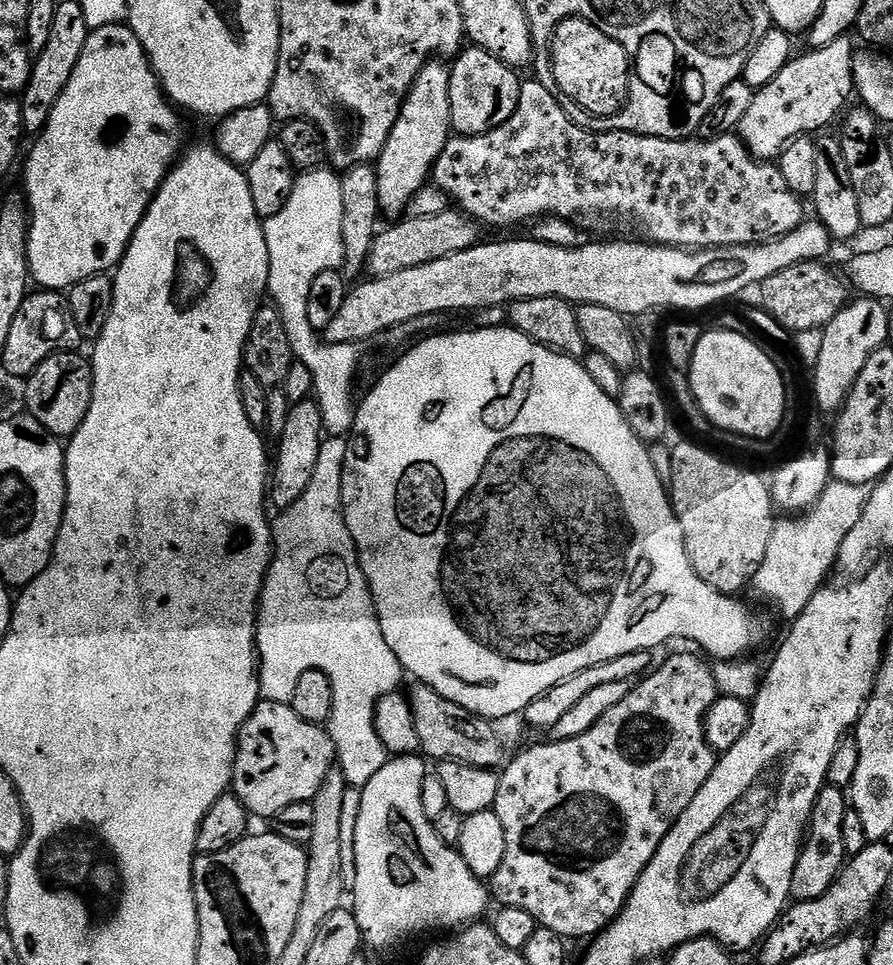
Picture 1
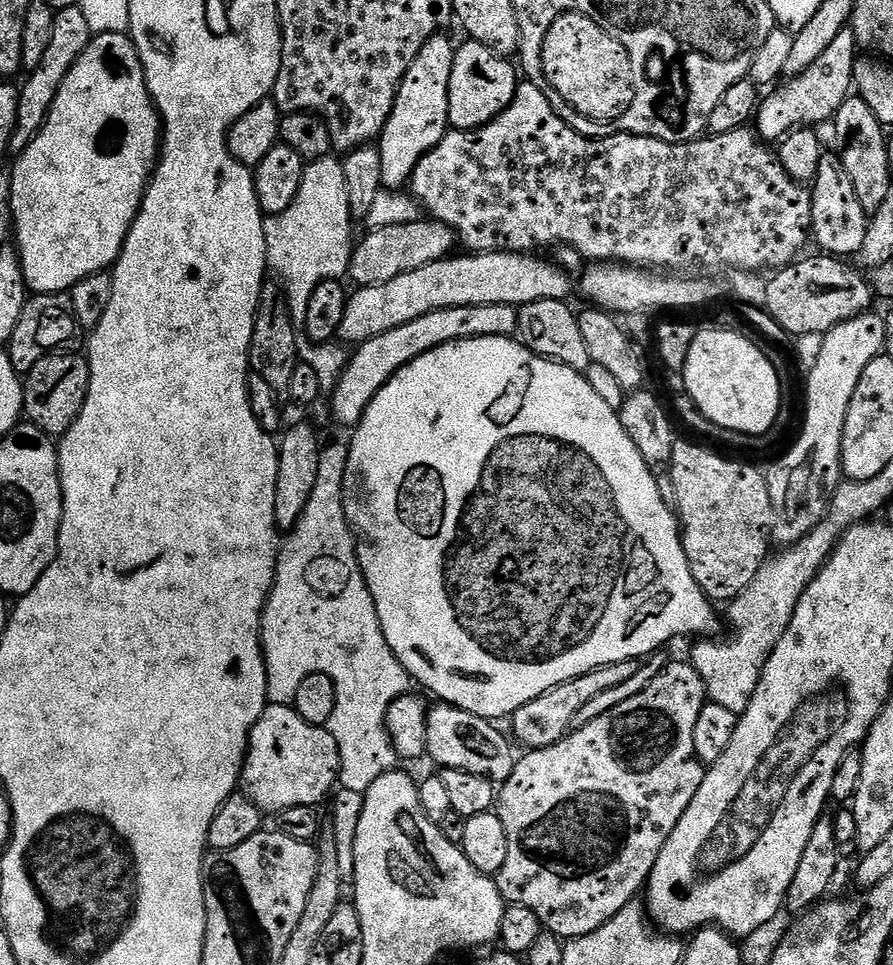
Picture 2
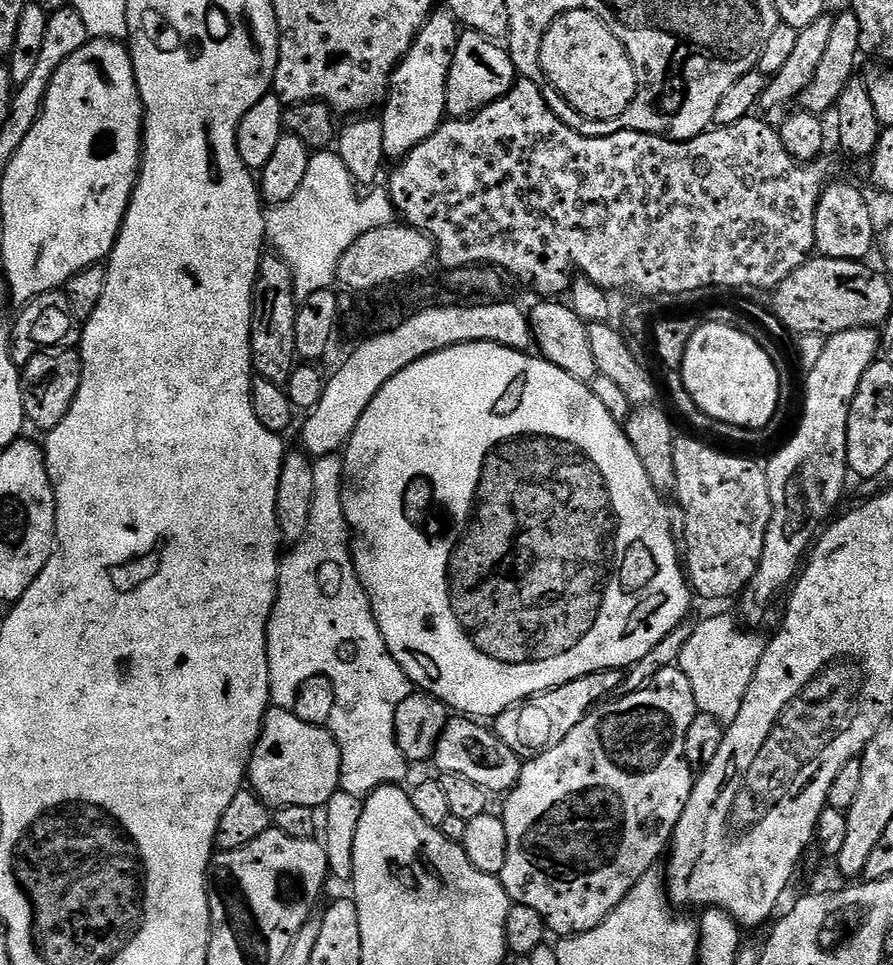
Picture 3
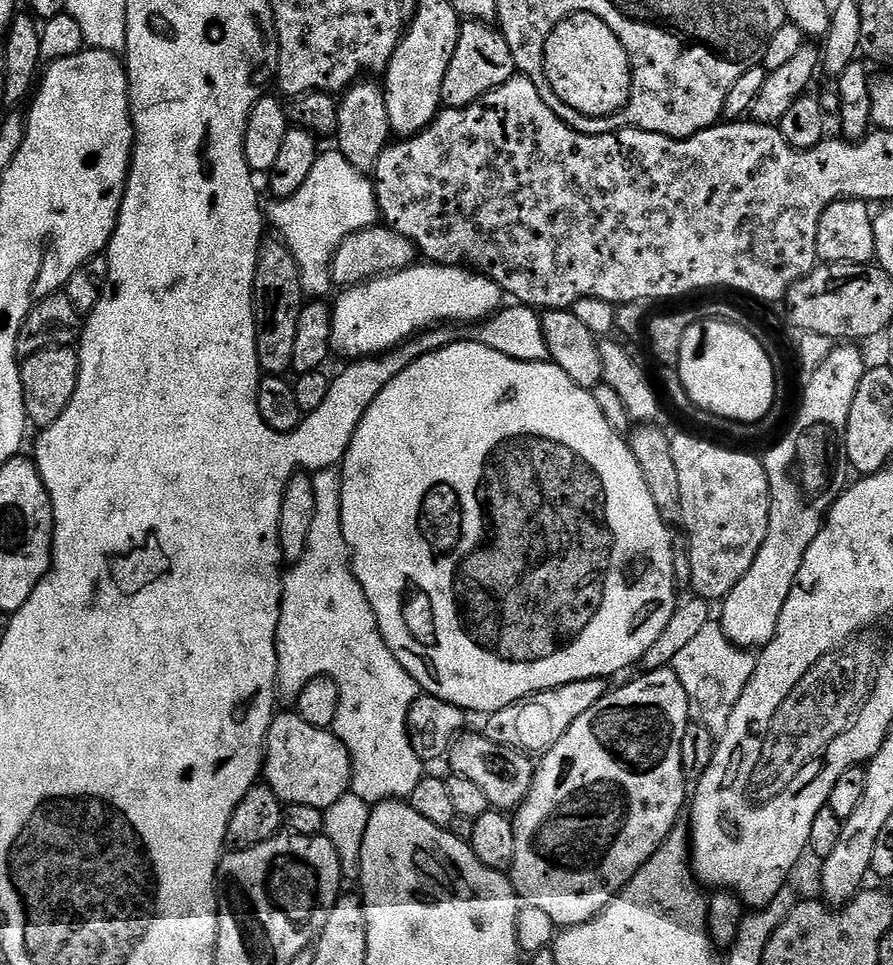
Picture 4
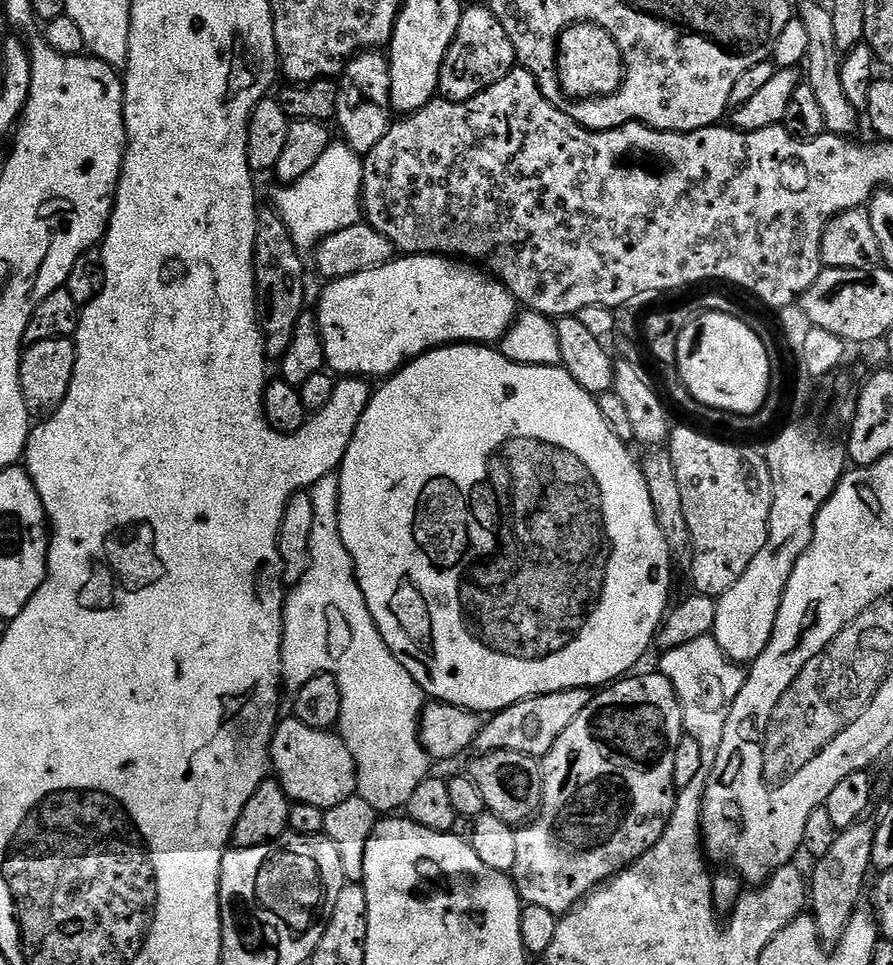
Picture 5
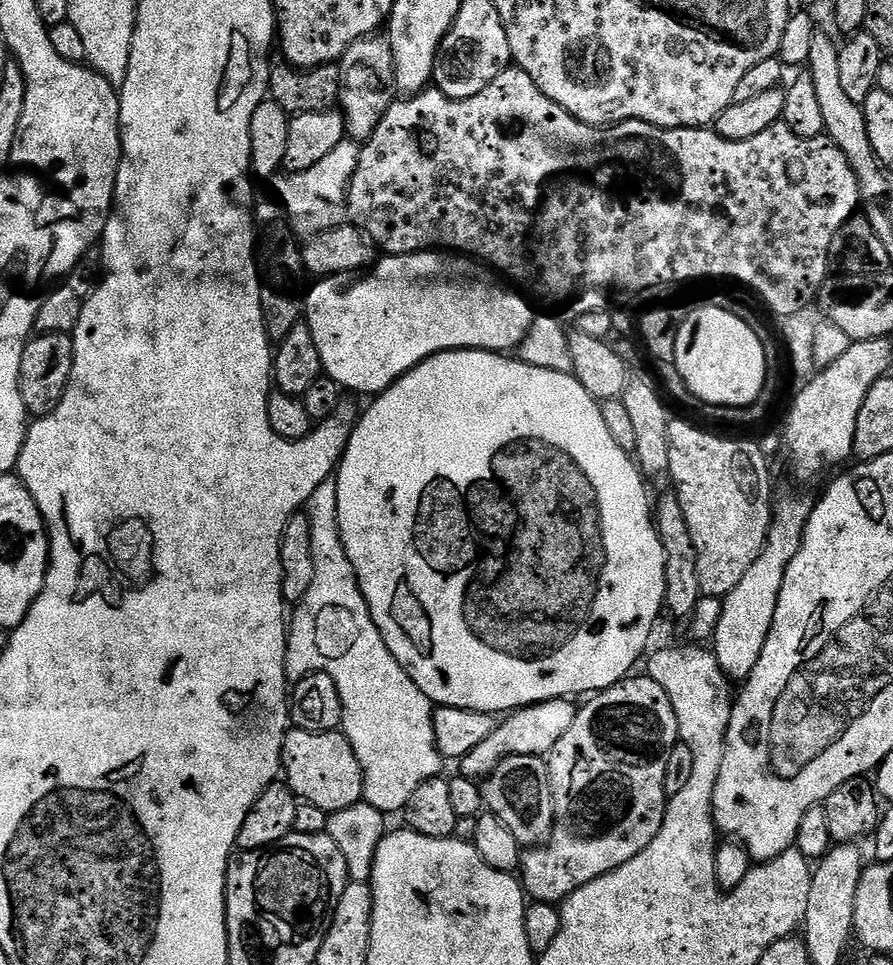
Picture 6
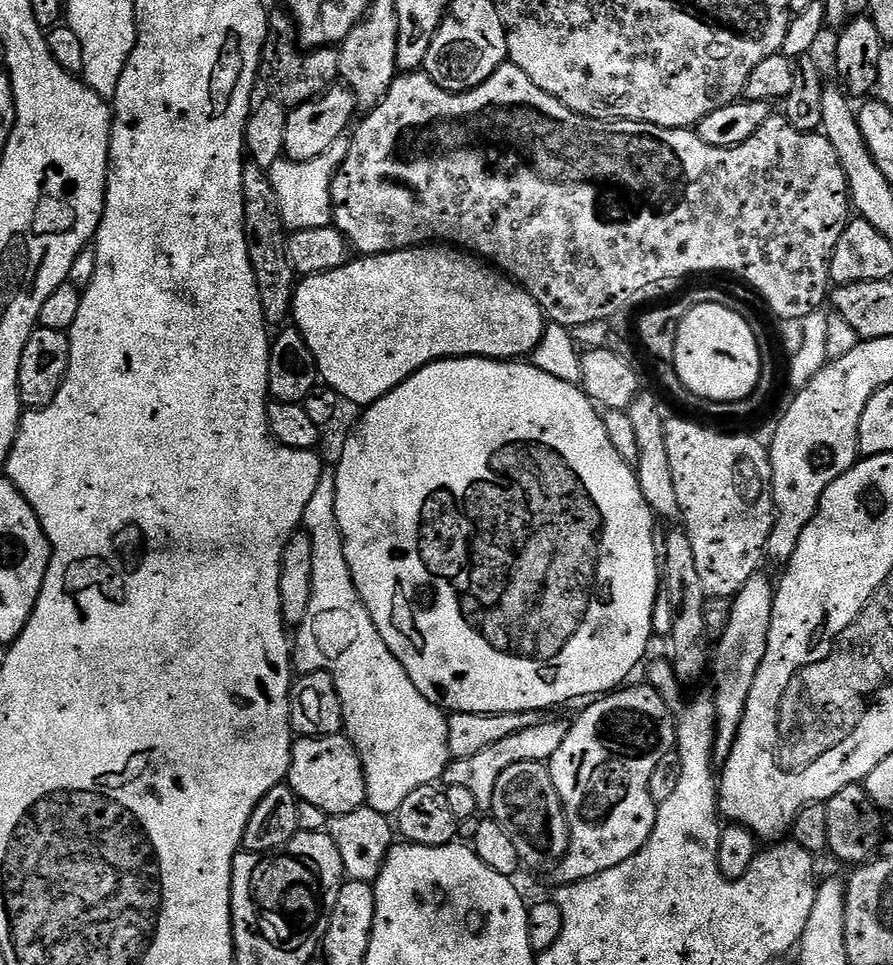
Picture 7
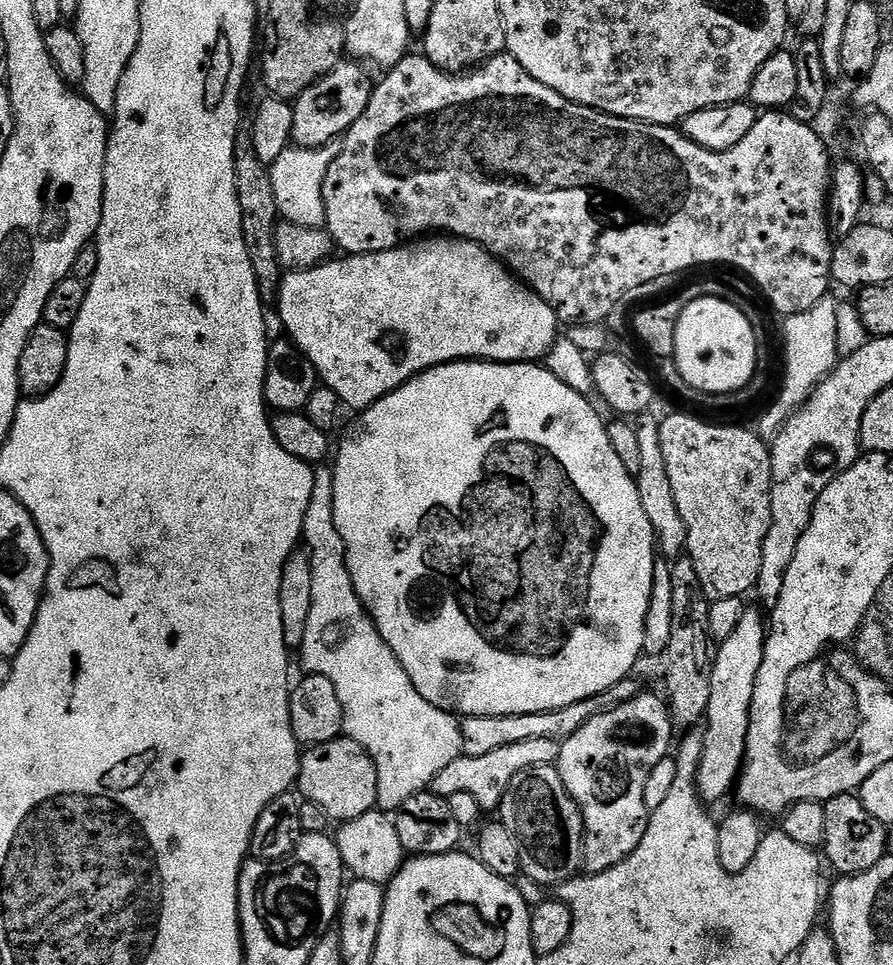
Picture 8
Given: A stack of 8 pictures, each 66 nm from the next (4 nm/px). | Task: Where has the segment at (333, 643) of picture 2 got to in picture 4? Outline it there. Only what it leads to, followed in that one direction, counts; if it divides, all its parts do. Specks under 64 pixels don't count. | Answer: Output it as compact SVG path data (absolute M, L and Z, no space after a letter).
M339 467L323 468L312 476L314 486L314 526L310 526L308 549L297 564L287 569L284 581L284 597L280 603L280 621L276 631L276 653L278 654L278 674L276 686L281 701L295 702L302 694L302 686L319 676L328 676L340 691L338 714L334 731L341 737L352 759L352 787L350 791L358 798L373 806L383 800L407 801L414 794L414 786L426 775L425 761L414 754L408 737L408 715L410 706L416 700L417 689L388 688L388 684L413 683L412 675L394 658L386 646L376 621L374 610L352 572L348 554L348 544L344 541L340 525L342 506L342 482Z

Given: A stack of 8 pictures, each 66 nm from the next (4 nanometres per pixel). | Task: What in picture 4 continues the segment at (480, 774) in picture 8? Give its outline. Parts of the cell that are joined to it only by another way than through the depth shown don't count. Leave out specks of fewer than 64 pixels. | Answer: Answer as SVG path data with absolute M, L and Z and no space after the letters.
M586 678L578 682L566 682L566 686L551 688L545 692L535 692L532 696L491 713L482 728L482 735L499 748L515 748L525 754L543 754L551 748L598 702L610 691L610 684L604 678Z

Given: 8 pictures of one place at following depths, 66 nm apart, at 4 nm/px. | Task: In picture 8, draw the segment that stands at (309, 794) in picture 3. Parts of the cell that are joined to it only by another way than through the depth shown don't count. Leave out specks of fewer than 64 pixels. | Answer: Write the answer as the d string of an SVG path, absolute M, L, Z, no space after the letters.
M341 738L311 745L300 758L298 792L304 800L316 803L326 810L333 821L343 822L362 818L362 814L377 807L378 770L358 742Z

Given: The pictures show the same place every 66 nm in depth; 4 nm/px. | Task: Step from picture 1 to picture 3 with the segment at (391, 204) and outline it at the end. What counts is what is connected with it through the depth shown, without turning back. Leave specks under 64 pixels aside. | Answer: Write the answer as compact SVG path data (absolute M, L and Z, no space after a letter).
M433 11L418 38L414 38L410 50L396 67L392 83L388 86L388 95L382 104L382 146L389 161L403 160L410 150L414 150L414 146L426 142L426 138L430 138L430 134L434 134L434 130L444 123L448 110L446 86L460 34L461 29L451 12Z

